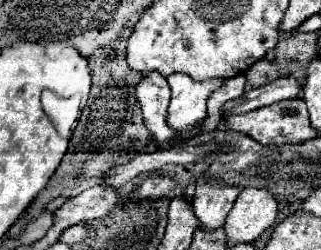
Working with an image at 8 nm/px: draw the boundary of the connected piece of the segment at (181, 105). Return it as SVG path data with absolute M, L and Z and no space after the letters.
M172 73L168 85L172 99L168 105L168 127L176 133L188 133L206 117L206 99L210 93L220 89L226 79L208 79L204 83L192 81L184 73Z

